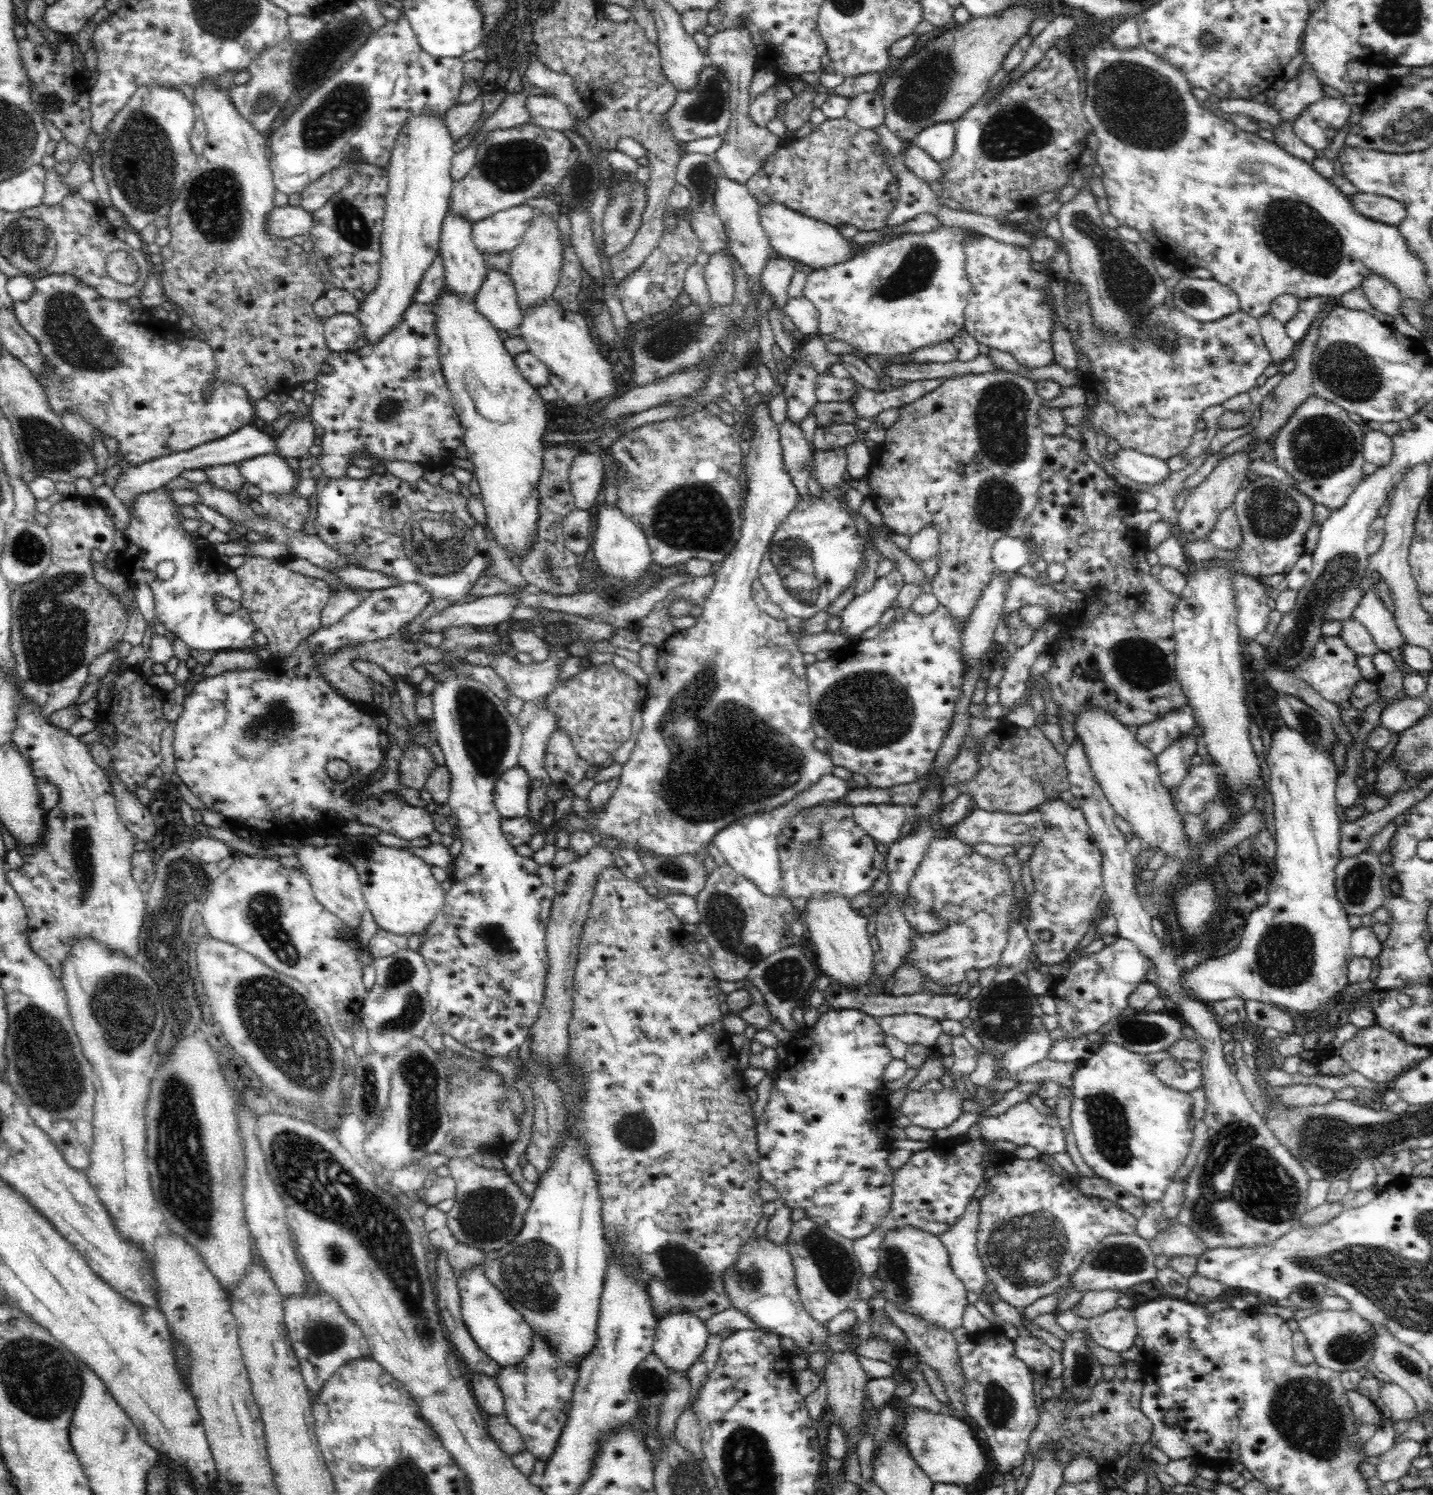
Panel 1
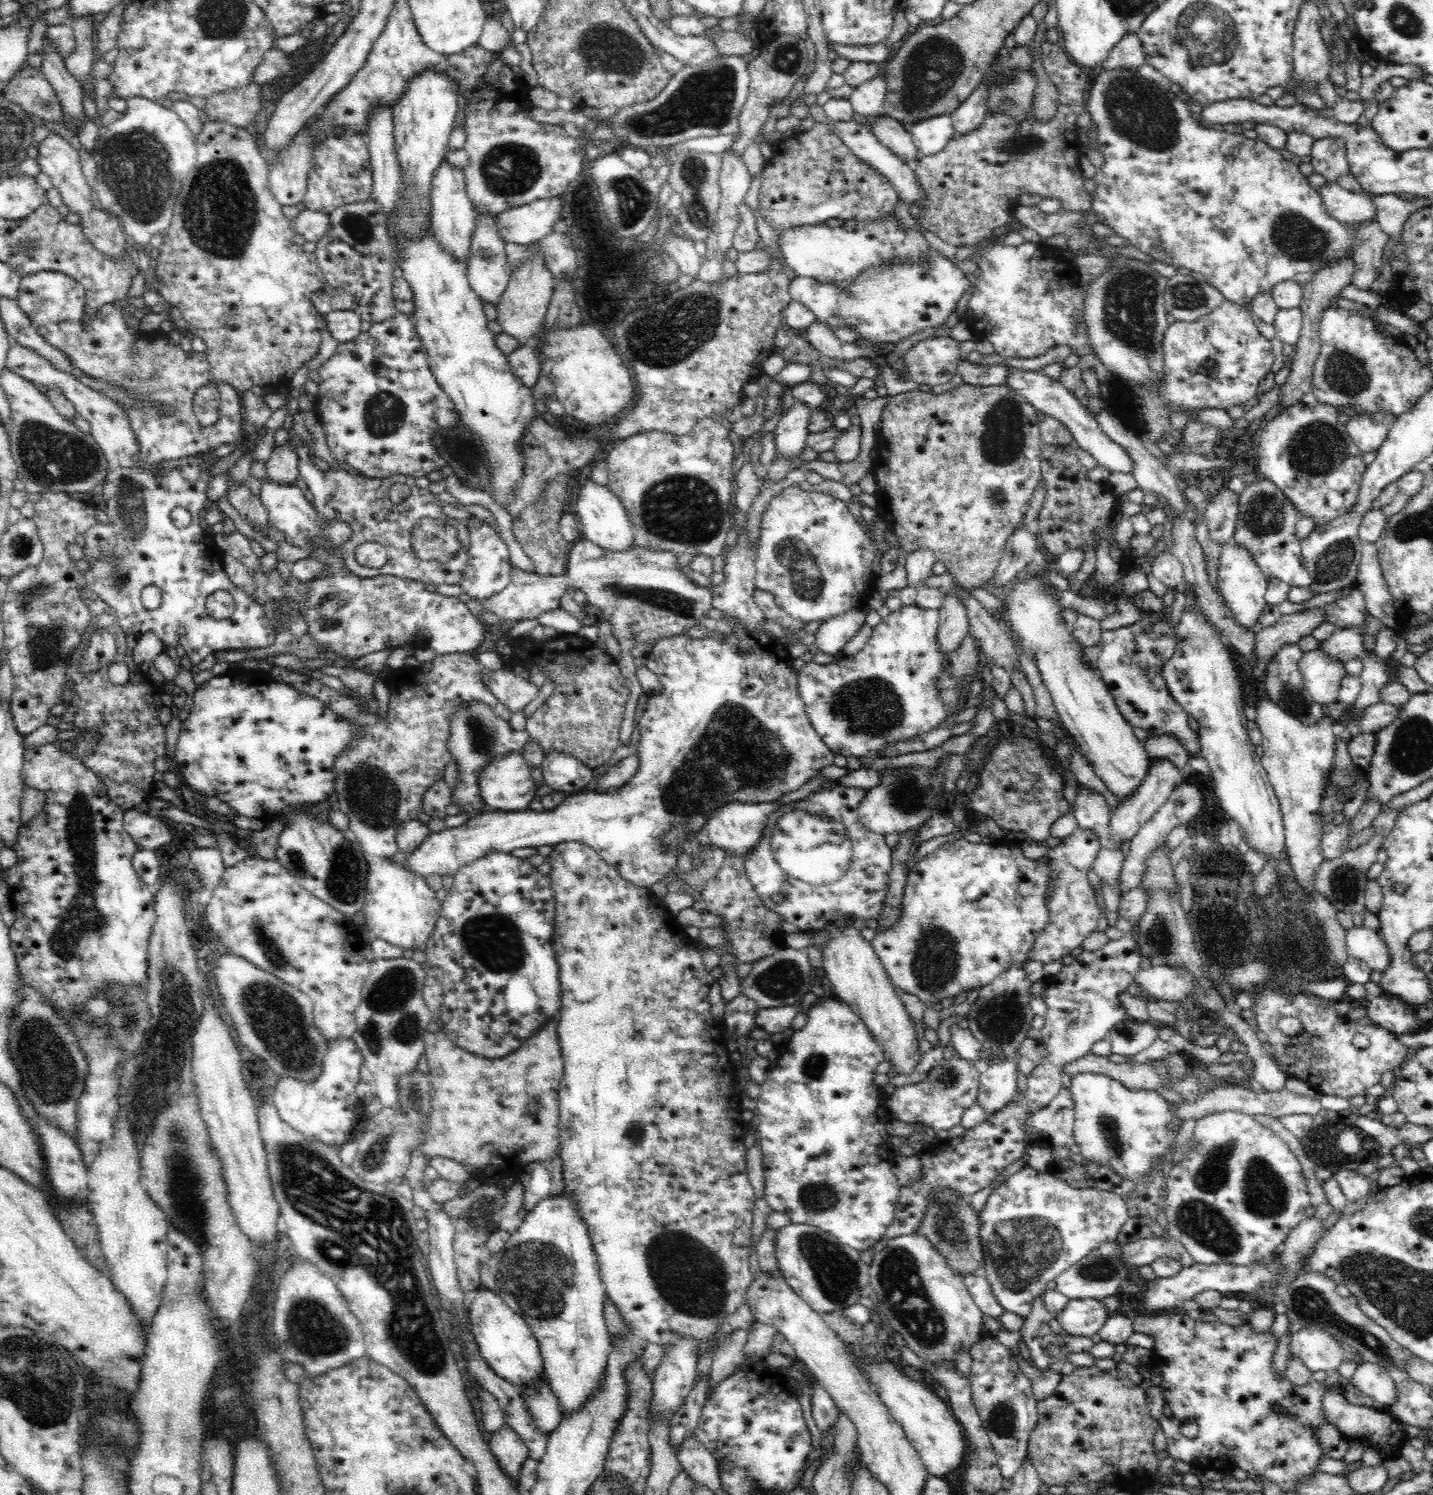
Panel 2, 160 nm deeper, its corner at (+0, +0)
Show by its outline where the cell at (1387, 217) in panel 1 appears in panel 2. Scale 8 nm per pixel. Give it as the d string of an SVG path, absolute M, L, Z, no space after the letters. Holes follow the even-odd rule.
M1326 183L1317 191L1324 213L1335 218L1338 223L1354 225L1375 218L1374 203L1364 193L1348 192L1337 183Z

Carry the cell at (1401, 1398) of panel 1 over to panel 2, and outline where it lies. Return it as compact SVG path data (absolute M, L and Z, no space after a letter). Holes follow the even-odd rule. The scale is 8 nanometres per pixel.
M1370 1362L1360 1363L1355 1367L1349 1379L1350 1383L1375 1405L1388 1406L1396 1400L1394 1382L1384 1368Z

